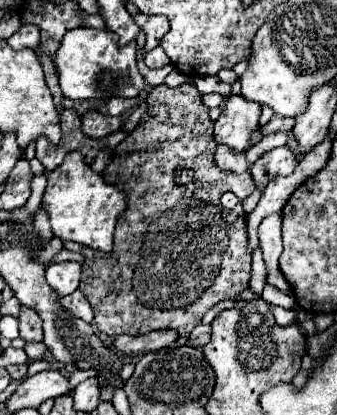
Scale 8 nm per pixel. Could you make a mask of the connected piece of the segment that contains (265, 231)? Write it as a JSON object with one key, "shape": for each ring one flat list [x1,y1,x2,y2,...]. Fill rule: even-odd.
{"shape":[[280,213,264,217,260,227,258,227,258,239,260,239,262,253,264,253,266,269,268,269,268,281,282,291,290,291,290,285,288,285,288,281,284,279,284,275,280,273,280,267,278,267,278,257,282,253,280,225,282,225]]}

